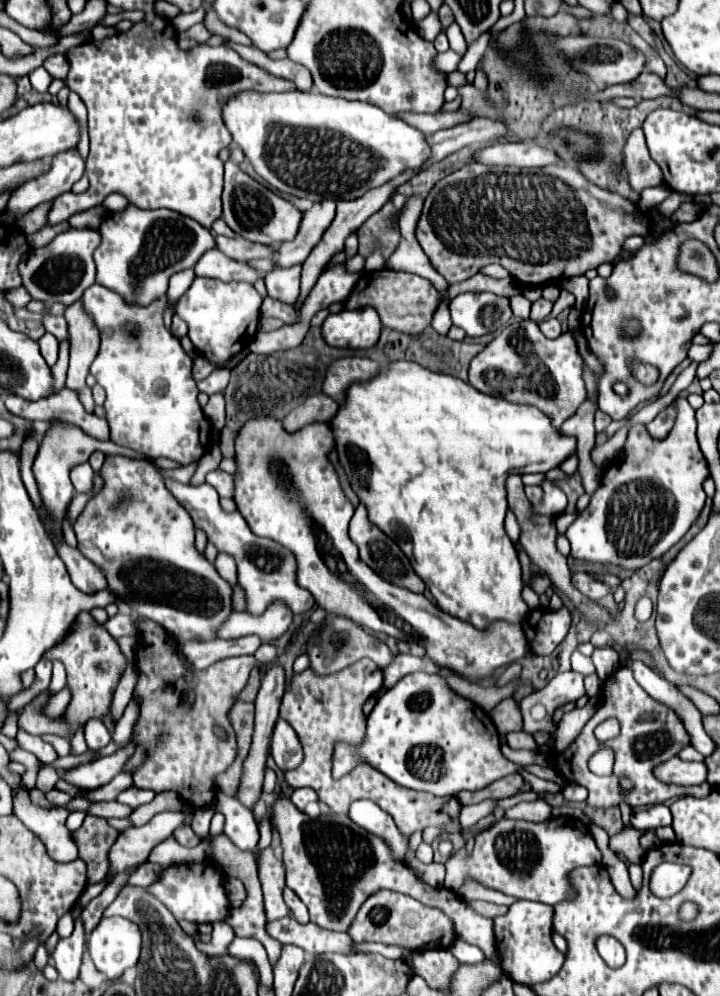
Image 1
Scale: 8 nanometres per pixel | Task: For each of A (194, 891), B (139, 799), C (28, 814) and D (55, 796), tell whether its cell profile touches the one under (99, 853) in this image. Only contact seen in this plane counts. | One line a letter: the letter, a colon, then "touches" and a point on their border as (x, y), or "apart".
A: apart
B: apart
C: touches (75, 844)
D: apart

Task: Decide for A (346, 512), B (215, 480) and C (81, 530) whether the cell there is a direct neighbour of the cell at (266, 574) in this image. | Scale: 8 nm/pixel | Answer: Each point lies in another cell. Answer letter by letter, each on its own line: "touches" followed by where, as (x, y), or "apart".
A: touches (285, 548)
B: touches (212, 486)
C: touches (179, 502)

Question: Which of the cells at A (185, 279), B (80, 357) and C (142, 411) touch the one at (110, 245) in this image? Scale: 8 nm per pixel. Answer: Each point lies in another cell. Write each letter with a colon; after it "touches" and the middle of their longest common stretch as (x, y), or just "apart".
A: touches (174, 274)
B: apart
C: touches (123, 298)

